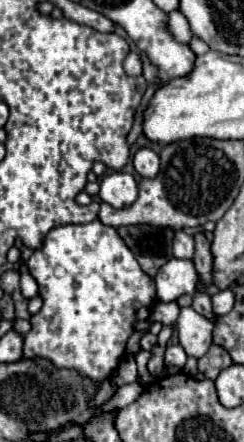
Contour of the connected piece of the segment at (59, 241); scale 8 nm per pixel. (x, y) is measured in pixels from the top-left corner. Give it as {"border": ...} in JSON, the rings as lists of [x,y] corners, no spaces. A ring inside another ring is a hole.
{"border":[[[99,220],[89,224],[57,226],[49,230],[41,248],[31,254],[27,264],[39,284],[43,308],[31,316],[31,330],[23,334],[23,358],[45,358],[55,368],[77,370],[79,376],[89,378],[95,386],[113,378],[125,356],[127,338],[135,332],[133,322],[137,308],[141,304],[153,304],[155,300],[153,278],[139,268],[131,250],[123,244],[123,240],[119,240],[117,230],[101,224]]]}

